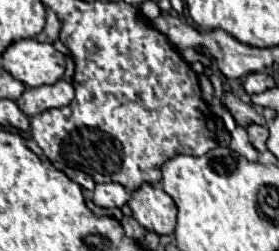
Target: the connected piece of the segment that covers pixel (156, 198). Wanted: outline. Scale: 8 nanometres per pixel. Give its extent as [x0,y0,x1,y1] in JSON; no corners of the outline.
[129,183,177,235]

